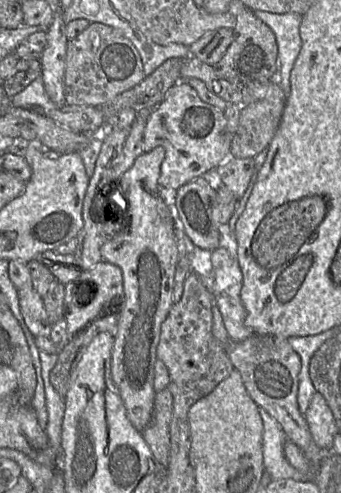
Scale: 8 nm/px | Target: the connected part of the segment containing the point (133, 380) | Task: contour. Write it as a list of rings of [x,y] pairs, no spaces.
[[[157,146],[151,151],[143,152],[140,156],[138,156],[136,160],[134,161],[133,165],[121,175],[118,181],[118,187],[121,190],[121,195],[123,194],[122,196],[127,201],[127,213],[126,213],[126,219],[124,222],[124,227],[120,233],[118,233],[113,238],[105,242],[100,248],[102,260],[105,260],[111,264],[117,265],[122,270],[123,287],[124,287],[123,301],[118,302],[117,304],[117,307],[119,307],[118,310],[113,310],[113,311],[119,311],[120,315],[118,319],[118,330],[115,335],[115,340],[114,340],[114,345],[112,350],[112,379],[120,392],[120,395],[123,400],[124,406],[126,408],[127,416],[130,422],[140,433],[142,433],[142,431],[149,424],[151,420],[151,416],[152,416],[154,399],[156,396],[156,392],[154,391],[154,386],[153,386],[154,369],[157,362],[156,351],[157,351],[157,346],[160,340],[162,323],[165,321],[172,305],[174,304],[174,301],[172,298],[173,286],[174,286],[174,275],[175,275],[175,270],[176,270],[179,257],[181,253],[183,253],[183,251],[181,250],[181,244],[179,243],[175,234],[174,210],[172,211],[172,209],[167,205],[166,201],[163,198],[163,190],[161,190],[158,184],[161,163],[164,157],[165,157],[165,148],[162,146]]]

